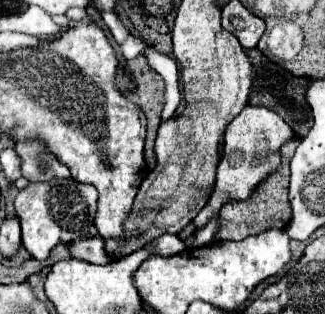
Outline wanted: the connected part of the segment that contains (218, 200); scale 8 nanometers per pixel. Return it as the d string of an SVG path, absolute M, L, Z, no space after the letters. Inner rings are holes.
M244 106L244 110L228 124L224 132L224 154L216 170L216 186L208 204L198 212L194 220L196 228L204 226L208 218L218 214L218 210L230 200L246 200L252 190L280 166L280 146L292 138L292 128L266 106Z

